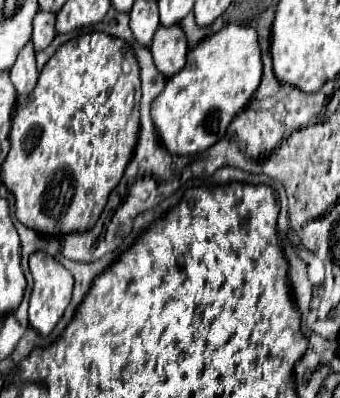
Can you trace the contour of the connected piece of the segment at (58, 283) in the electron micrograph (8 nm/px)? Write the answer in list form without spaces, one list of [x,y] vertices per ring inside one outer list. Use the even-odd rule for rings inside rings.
[[[34,252],[30,256],[30,272],[34,278],[34,288],[32,288],[32,296],[30,296],[30,326],[42,334],[48,336],[52,332],[52,328],[58,324],[58,320],[62,318],[66,306],[70,304],[72,298],[72,288],[74,288],[74,278],[70,276],[70,272],[48,252]]]

